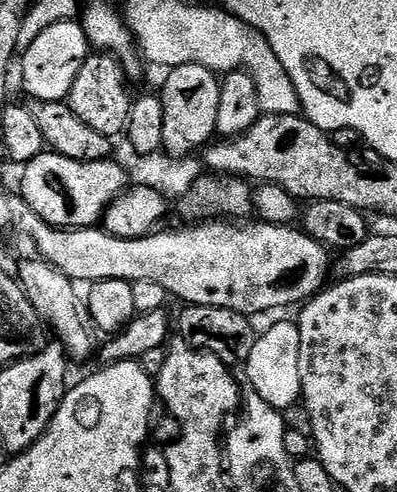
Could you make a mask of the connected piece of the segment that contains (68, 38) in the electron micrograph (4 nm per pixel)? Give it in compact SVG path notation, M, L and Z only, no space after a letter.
M78 20L62 21L45 28L22 52L21 79L30 100L64 101L77 79L77 74L90 56L91 48L82 24Z

